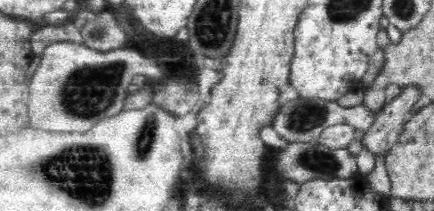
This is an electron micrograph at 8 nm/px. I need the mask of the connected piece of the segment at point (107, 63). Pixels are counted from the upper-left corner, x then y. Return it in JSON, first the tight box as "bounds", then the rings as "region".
{"bounds":[29,41,171,132],"region":[[[72,41],[49,44],[29,84],[29,126],[47,132],[87,132],[99,120],[111,118],[123,110],[124,100],[129,96],[127,86],[133,76],[142,74],[160,85],[171,73],[166,65],[159,65],[131,48],[101,52]]]}

